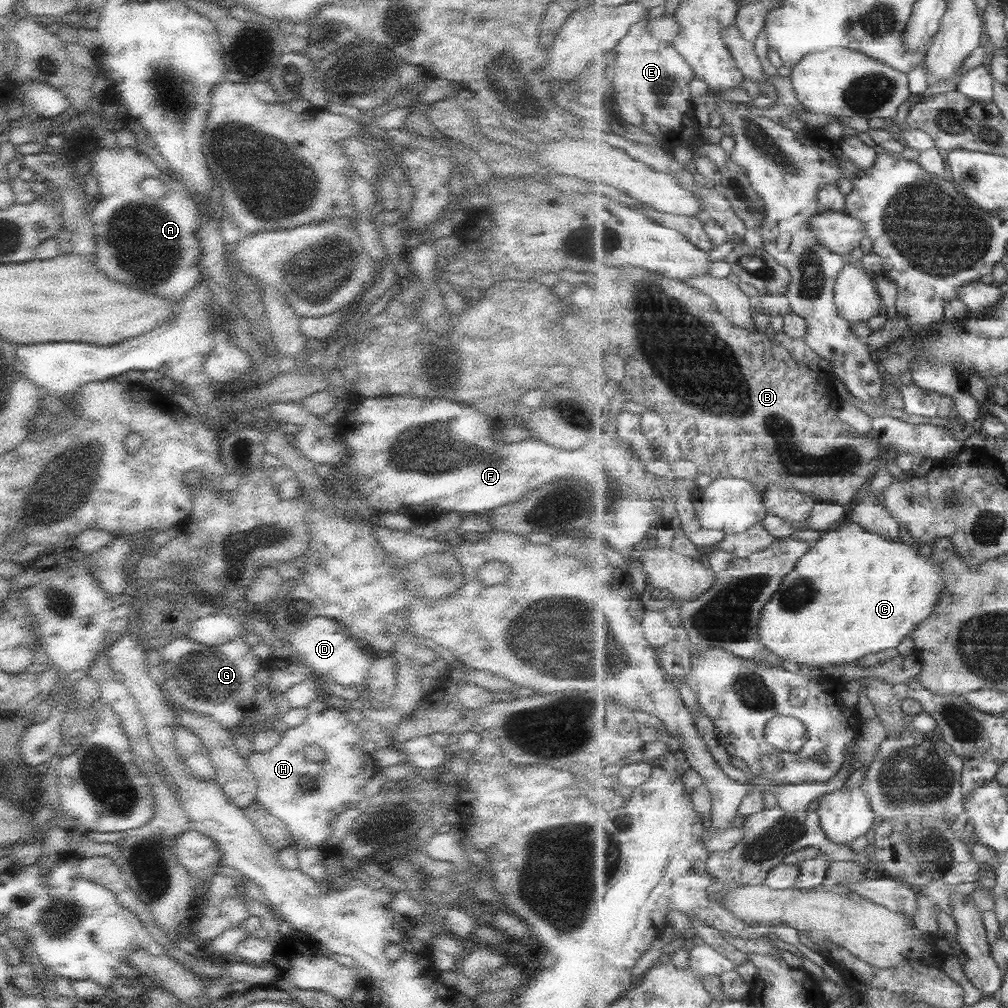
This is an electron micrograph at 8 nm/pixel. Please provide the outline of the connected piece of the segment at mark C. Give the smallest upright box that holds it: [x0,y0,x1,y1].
[758,520,946,670]

